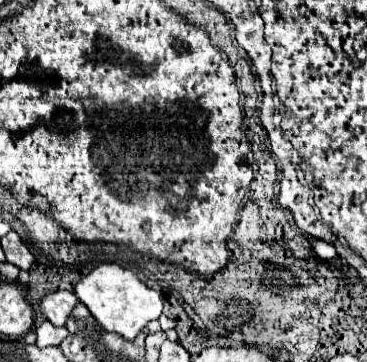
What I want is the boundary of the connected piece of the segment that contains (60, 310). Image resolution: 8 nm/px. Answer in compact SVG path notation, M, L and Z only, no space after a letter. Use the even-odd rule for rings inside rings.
M53 292L45 294L39 300L39 310L41 314L55 326L63 326L71 310L75 308L77 298L73 292Z

